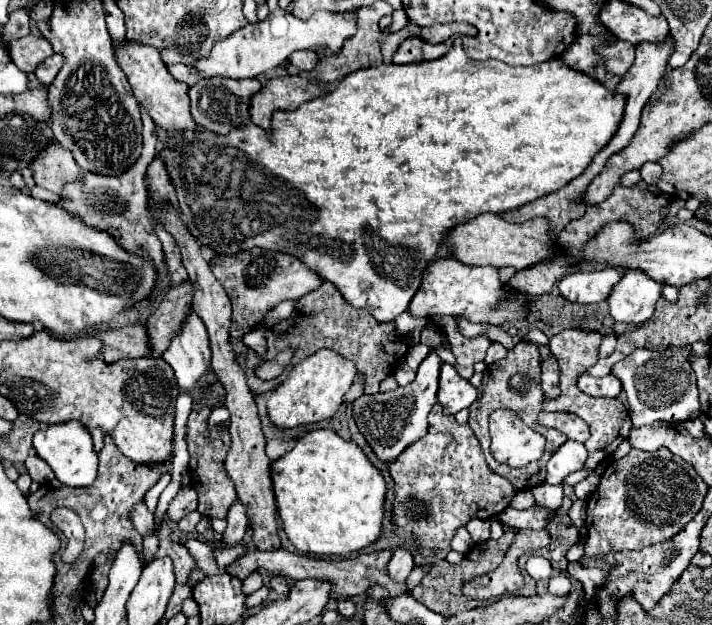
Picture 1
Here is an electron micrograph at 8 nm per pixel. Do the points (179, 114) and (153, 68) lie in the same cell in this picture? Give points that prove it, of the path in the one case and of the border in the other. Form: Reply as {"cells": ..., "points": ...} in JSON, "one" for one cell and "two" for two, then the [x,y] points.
{"cells":"one","points":[[161,90]]}

